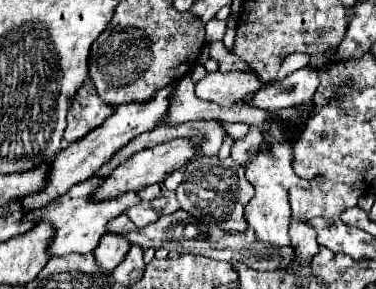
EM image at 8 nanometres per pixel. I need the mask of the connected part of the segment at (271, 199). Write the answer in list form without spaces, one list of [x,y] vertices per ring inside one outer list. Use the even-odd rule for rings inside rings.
[[[313,102],[303,104],[303,106],[295,106],[295,108],[285,108],[285,110],[277,110],[269,116],[267,124],[263,126],[261,134],[265,144],[269,146],[269,152],[259,150],[257,156],[249,158],[245,164],[245,178],[249,180],[249,184],[255,188],[255,196],[249,200],[249,204],[245,206],[245,220],[249,222],[249,226],[255,230],[257,240],[259,242],[271,242],[275,246],[287,246],[289,244],[289,222],[291,222],[291,208],[287,204],[287,192],[291,186],[301,186],[307,184],[305,180],[299,180],[299,176],[295,176],[293,172],[293,144],[299,140],[303,128],[305,128],[305,120],[309,116],[309,112],[313,110]],[[273,122],[283,124],[287,136],[283,140],[277,140],[269,134],[269,126]]]

